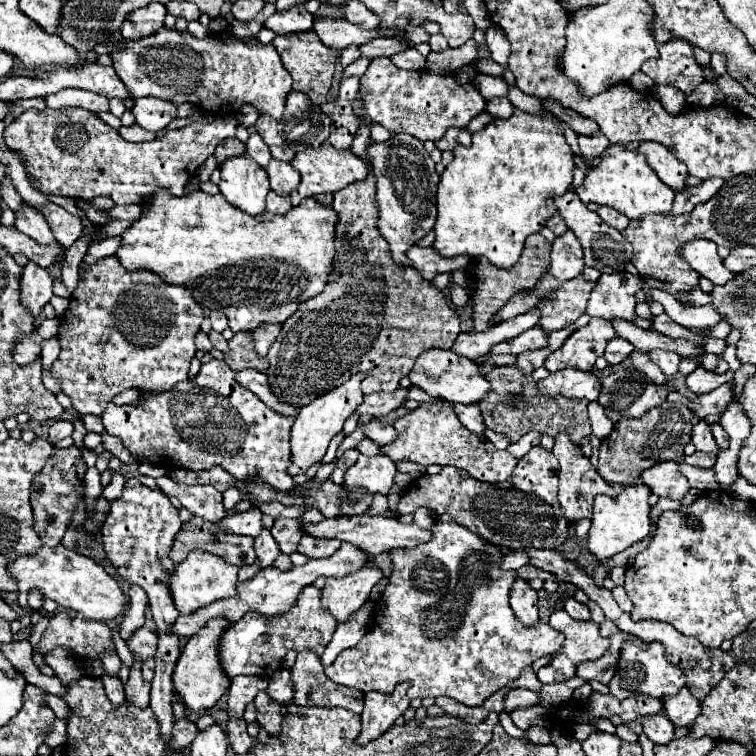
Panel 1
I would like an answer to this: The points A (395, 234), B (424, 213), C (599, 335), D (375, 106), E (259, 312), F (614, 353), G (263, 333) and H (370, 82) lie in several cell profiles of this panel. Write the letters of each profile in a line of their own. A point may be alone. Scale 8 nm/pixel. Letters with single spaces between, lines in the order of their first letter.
A B
C
D H
E
F
G

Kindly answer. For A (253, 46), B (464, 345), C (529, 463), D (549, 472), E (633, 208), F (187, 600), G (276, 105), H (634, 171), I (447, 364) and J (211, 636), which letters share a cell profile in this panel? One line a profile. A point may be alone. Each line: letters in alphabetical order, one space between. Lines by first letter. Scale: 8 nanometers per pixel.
A G
B
C D
E H
F
I
J

